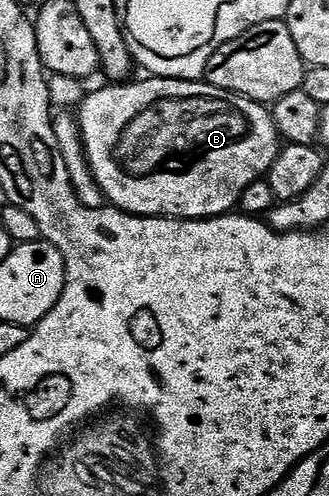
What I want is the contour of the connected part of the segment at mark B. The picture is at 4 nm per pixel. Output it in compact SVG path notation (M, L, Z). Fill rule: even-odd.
M162 78L143 79L147 80L115 82L107 86L111 88L99 88L96 92L88 91L84 95L83 103L77 108L83 152L87 157L88 166L103 192L106 203L120 208L123 212L128 212L131 216L169 216L172 220L207 220L211 216L228 215L238 205L245 186L264 179L270 172L275 159L279 157L281 137L270 111L255 100L239 96L236 92L226 92L206 82Z

